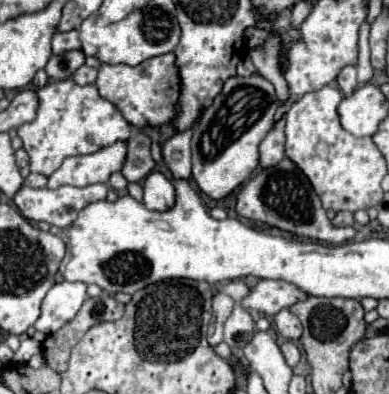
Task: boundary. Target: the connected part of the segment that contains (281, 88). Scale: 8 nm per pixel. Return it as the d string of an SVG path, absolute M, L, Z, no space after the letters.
M280 34L266 40L264 46L260 46L256 50L250 50L250 58L252 58L258 74L262 74L266 80L270 80L274 84L278 102L284 104L284 102L288 102L290 94L288 94L288 84L286 84L284 76L278 70L278 60L276 60L278 50L280 50Z

